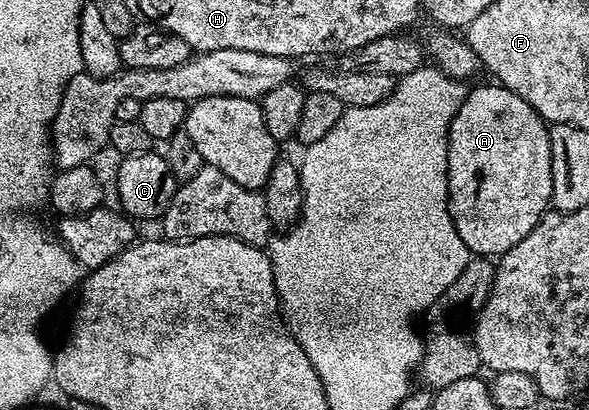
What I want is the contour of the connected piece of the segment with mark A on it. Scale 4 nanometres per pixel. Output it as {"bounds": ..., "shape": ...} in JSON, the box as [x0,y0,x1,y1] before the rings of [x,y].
{"bounds":[448,84,552,256],"shape":[[[499,84],[469,89],[448,129],[448,207],[462,244],[476,256],[499,256],[539,224],[552,201],[549,127],[539,112]]]}

